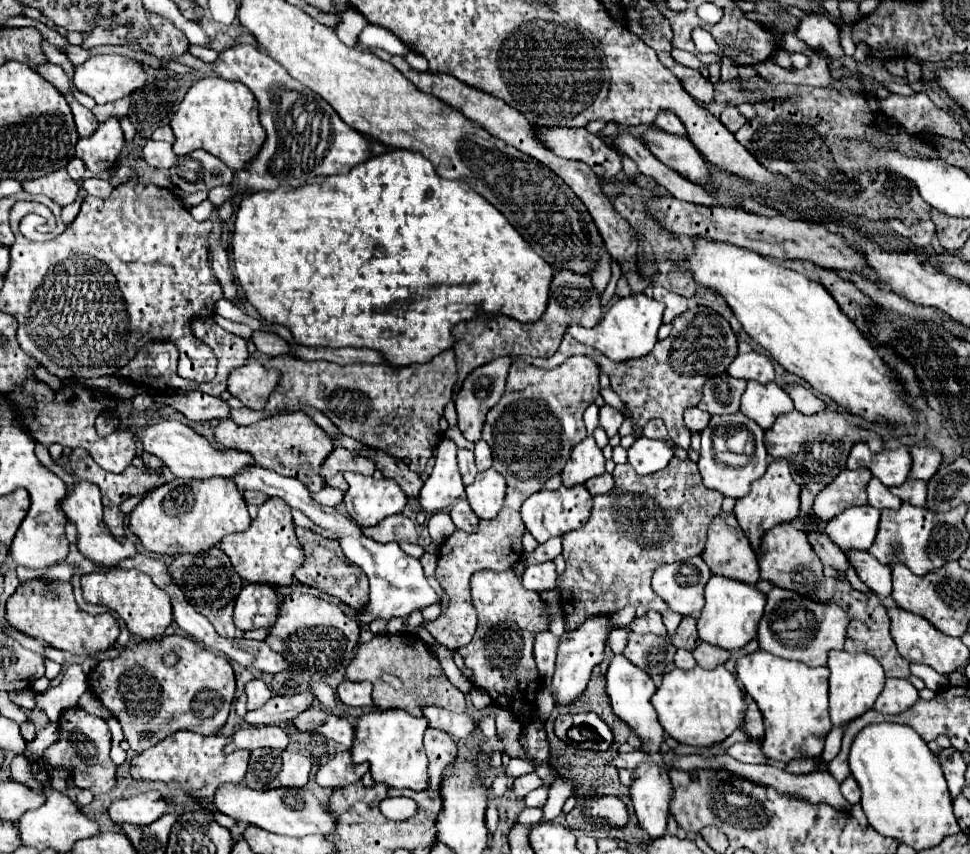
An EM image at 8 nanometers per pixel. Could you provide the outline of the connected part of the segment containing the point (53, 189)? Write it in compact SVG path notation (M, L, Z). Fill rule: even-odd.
M58 169L56 173L48 173L48 177L40 177L36 181L24 181L22 189L28 193L42 193L56 201L60 207L70 205L78 197L80 185L66 173L66 169Z

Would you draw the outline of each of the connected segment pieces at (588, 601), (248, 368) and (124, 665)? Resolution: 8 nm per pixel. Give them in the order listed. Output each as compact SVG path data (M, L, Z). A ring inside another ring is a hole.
M672 457L664 471L654 475L638 475L630 463L616 465L614 487L606 495L594 497L594 507L588 523L582 529L574 529L562 535L562 555L566 559L566 571L558 577L560 581L560 603L566 619L566 629L576 629L584 623L584 617L600 615L600 613L616 613L626 605L648 607L654 611L666 611L668 605L656 597L650 587L652 573L666 563L686 561L704 551L706 529L710 521L720 513L722 499L720 493L704 489L702 477L698 473L698 465L690 459Z
M254 359L228 375L228 391L232 397L238 397L244 407L258 411L264 409L278 377L280 373L264 369L264 365Z
M166 635L158 641L128 645L116 659L100 661L88 675L88 683L104 707L120 721L124 737L136 753L146 751L176 731L214 735L226 723L236 691L230 661L182 635ZM168 649L178 655L172 667L166 667L162 661ZM148 731L152 733L150 739L138 739L138 733Z

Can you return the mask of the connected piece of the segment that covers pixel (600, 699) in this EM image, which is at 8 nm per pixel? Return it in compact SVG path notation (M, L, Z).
M596 667L592 671L592 677L588 681L588 687L586 691L576 699L576 703L570 703L570 705L556 705L554 709L556 713L596 713L614 733L614 743L622 745L626 741L626 737L632 733L628 729L628 725L624 725L624 721L620 721L614 713L612 713L612 707L610 707L610 701L608 701L608 695L606 695L606 679L602 677L600 673L600 667Z

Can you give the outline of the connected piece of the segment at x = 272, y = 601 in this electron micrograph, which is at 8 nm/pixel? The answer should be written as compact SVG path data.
M248 583L242 587L242 591L238 593L236 605L234 605L234 623L242 629L242 631L250 631L250 629L270 629L272 623L276 621L278 615L278 597L274 593L274 589L266 583Z

